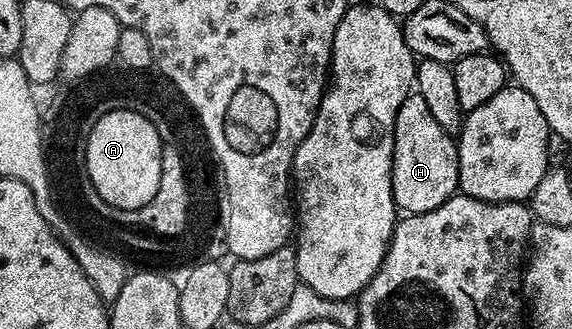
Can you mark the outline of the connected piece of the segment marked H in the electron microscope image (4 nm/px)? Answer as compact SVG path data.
M412 94L401 102L395 119L393 142L393 198L400 213L437 210L450 196L459 192L459 146L452 133L441 130L425 98Z

